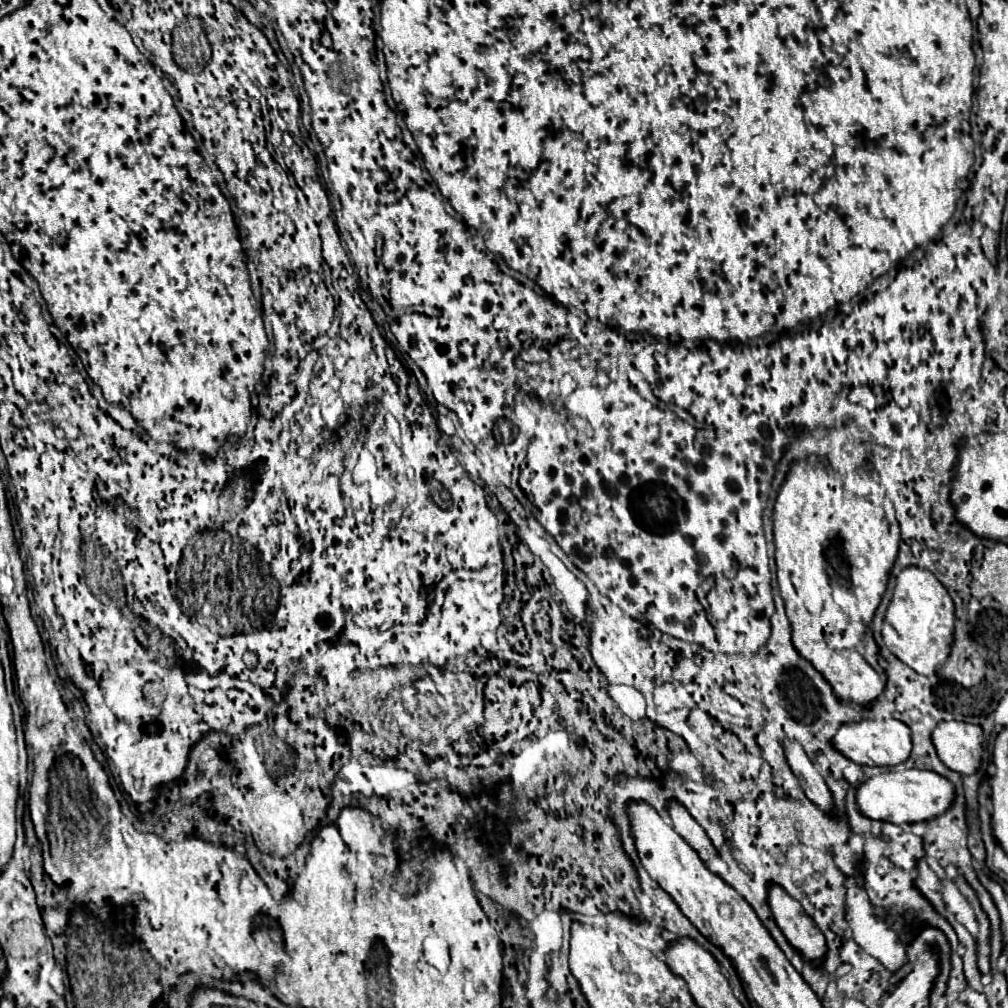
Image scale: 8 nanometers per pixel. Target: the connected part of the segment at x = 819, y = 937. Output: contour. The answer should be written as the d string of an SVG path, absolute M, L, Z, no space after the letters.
M778 885L768 887L766 901L776 925L786 935L790 945L810 961L822 959L826 953L826 939L810 915L806 915L800 901Z

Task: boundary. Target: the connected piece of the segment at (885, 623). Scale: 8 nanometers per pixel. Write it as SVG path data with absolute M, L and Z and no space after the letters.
M908 565L896 577L892 597L884 609L880 635L886 649L910 669L920 675L934 675L938 663L950 655L954 621L954 603L940 579L926 567Z

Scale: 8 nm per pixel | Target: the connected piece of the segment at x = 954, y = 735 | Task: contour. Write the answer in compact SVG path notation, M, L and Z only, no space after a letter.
M940 721L932 731L938 759L960 775L974 773L980 757L980 727L964 721Z

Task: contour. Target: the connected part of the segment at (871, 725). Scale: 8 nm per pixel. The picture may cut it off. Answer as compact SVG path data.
M886 717L886 719L860 719L856 723L848 723L842 725L838 729L838 733L832 737L832 747L846 757L848 761L854 761L858 765L898 765L902 763L908 753L910 753L910 733L906 729L906 725L902 725L898 719L894 717Z

